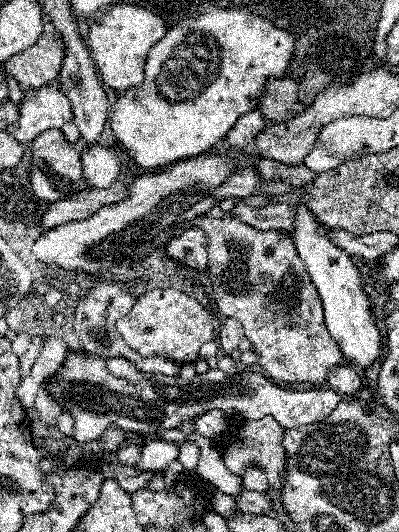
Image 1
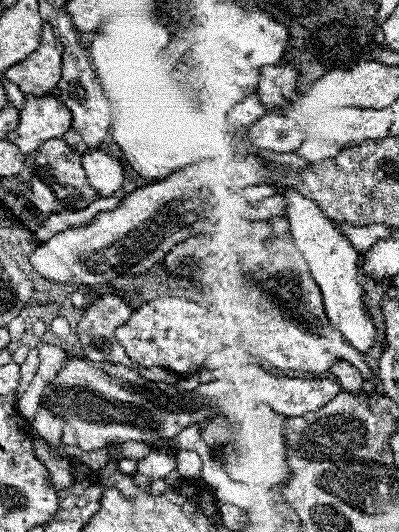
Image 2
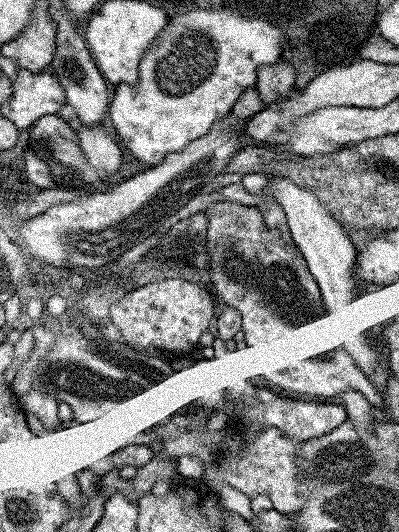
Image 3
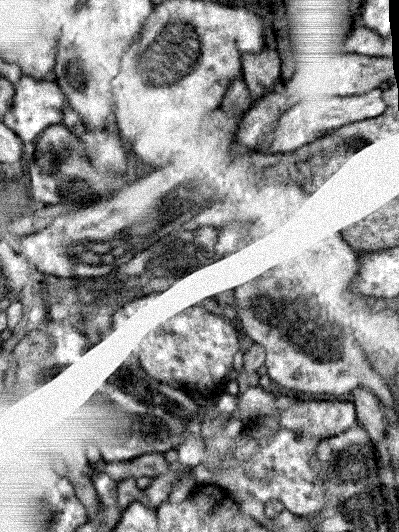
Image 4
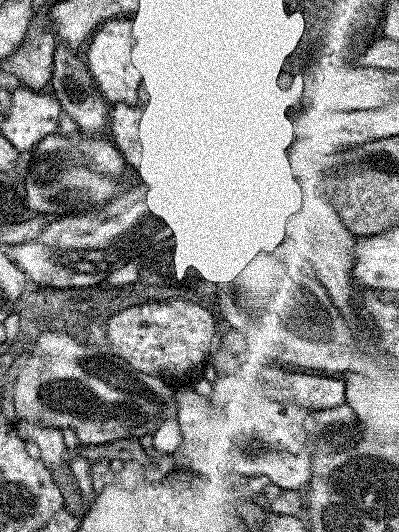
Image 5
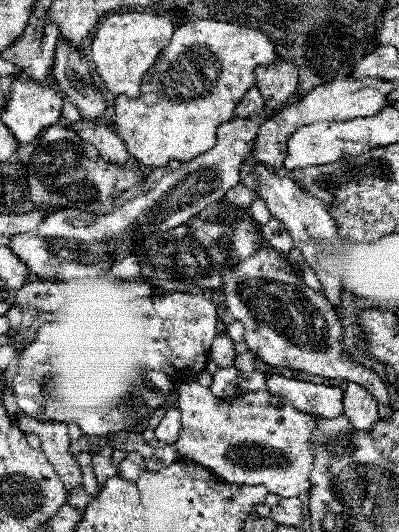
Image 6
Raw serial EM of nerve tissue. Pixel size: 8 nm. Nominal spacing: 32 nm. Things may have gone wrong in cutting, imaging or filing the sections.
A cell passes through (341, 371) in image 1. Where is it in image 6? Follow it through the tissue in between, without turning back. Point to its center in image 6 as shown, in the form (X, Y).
(361, 409)

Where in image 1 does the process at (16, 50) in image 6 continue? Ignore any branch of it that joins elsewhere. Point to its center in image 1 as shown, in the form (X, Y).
(34, 69)

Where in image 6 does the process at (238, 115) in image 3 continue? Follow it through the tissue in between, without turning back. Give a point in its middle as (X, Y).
(254, 104)

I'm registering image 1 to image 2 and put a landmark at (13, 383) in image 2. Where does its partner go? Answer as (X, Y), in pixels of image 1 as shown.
(12, 373)

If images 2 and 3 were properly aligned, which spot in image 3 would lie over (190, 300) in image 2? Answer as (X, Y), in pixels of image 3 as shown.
(184, 279)

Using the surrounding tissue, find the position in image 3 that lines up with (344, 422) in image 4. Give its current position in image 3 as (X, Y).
(334, 422)

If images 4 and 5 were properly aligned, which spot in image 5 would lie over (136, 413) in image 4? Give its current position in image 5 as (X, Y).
(114, 400)

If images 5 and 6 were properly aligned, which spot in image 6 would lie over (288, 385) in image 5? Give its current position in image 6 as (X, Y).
(286, 393)

